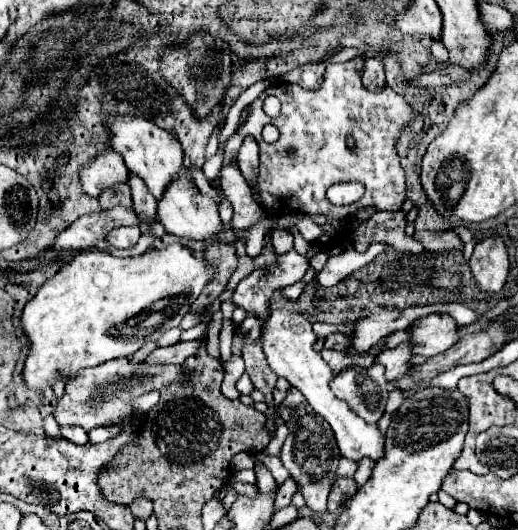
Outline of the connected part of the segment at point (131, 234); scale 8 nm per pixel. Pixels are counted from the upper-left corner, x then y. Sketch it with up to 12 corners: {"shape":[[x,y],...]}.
{"shape":[[118,228],[106,236],[114,248],[126,250],[140,238],[140,228]]}

